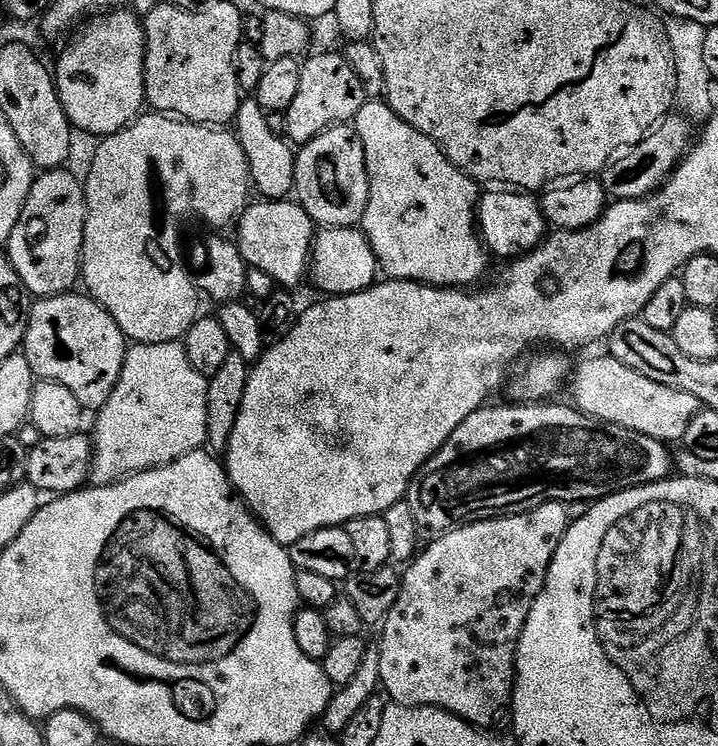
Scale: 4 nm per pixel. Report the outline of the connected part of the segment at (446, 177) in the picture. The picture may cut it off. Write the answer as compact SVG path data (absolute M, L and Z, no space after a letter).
M369 99L362 106L362 110L358 110L354 127L358 138L362 142L362 150L366 154L366 170L368 171L368 181L370 182L370 198L366 202L362 231L374 250L379 271L390 280L412 280L415 284L430 284L433 288L468 290L473 286L479 285L481 283L479 280L488 272L488 260L490 261L490 253L484 247L484 241L480 239L478 231L478 205L482 195L481 185L477 181L470 179L462 170L458 170L458 166L450 163L444 151L436 145L436 141L431 136L414 130L414 126L410 126L402 118L398 118L395 110L383 99Z

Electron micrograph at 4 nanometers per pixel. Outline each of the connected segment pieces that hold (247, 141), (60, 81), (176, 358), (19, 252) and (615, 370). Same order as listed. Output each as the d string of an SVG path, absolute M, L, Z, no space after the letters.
M254 98L241 99L234 121L234 135L248 159L251 183L261 192L264 200L282 200L293 195L296 187L296 152L283 135L272 129L269 113Z
M132 10L93 15L68 42L56 68L54 64L54 79L73 129L77 133L89 132L95 138L121 132L146 108L144 26L141 17L136 17Z
M133 343L126 354L126 362L122 366L122 374L118 378L118 386L114 386L114 394L110 394L110 402L102 406L100 411L95 413L96 440L94 436L94 451L90 461L90 480L93 485L116 484L135 472L145 472L151 468L161 468L163 464L174 462L191 452L199 452L207 445L206 438L206 398L208 397L209 377L198 374L194 366L190 366L190 358L186 358L186 350L183 343L174 344L138 344Z
M64 168L44 170L32 181L32 189L26 198L26 206L18 218L18 226L10 234L6 251L18 278L27 286L33 297L62 296L73 291L81 279L80 259L84 245L86 226L86 198L81 177Z
M611 354L603 355L596 356L593 360L584 360L577 368L575 365L574 375L570 380L571 403L575 408L585 416L593 416L605 424L617 424L655 440L683 441L690 422L694 422L694 418L702 410L700 400L694 398L694 394L650 382L650 378L638 374L638 370L622 366L622 362L618 362Z

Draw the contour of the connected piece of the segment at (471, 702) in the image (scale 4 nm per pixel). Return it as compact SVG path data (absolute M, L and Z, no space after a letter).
M543 504L535 508L533 512L526 514L503 516L497 520L483 520L477 524L467 524L461 528L455 528L453 532L445 532L444 535L435 537L429 543L432 545L428 549L425 547L416 559L403 569L398 602L394 602L394 610L390 610L388 617L382 621L384 633L381 634L380 641L378 641L380 682L391 703L411 708L441 708L447 712L453 712L458 718L462 718L466 723L481 730L495 729L495 724L503 716L505 719L509 715L512 706L512 687L516 684L518 642L522 638L526 618L530 618L530 610L534 606L538 594L544 588L550 570L550 562L568 529L569 520L564 507L563 504Z

